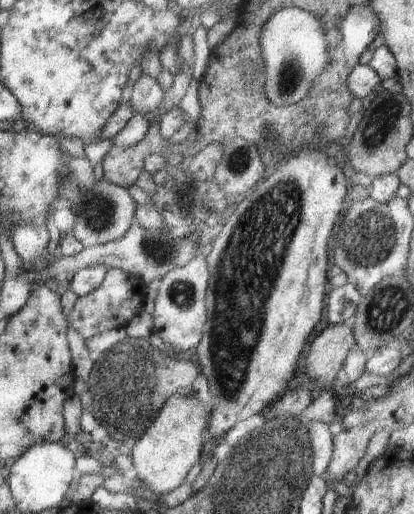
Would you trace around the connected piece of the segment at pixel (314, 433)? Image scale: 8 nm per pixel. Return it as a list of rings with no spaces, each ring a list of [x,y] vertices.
[[[315,421],[308,424],[308,438],[313,451],[313,474],[325,477],[328,464],[332,462],[335,437],[332,436],[328,425]]]

